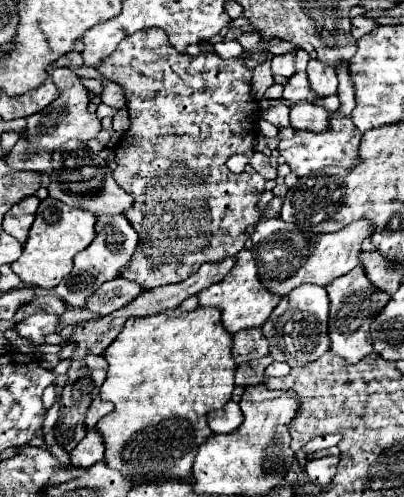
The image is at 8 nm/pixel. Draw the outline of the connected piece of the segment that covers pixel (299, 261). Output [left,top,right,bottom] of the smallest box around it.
[251,218,373,296]

